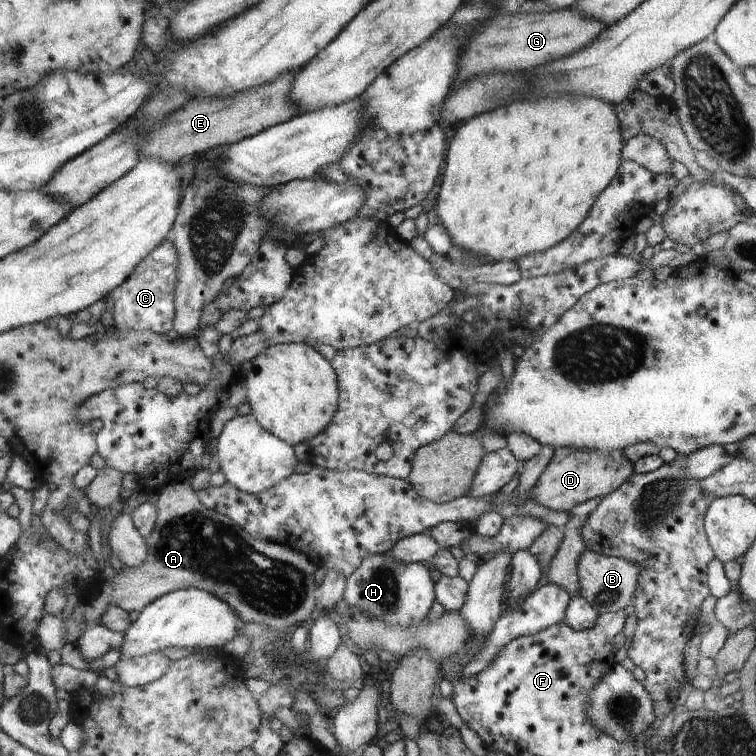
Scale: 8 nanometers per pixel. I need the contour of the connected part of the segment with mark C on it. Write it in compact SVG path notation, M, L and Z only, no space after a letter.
M166 239L146 259L140 260L130 276L112 291L115 328L132 331L152 331L162 335L175 327L175 293L179 282L176 268L179 256L172 241Z

